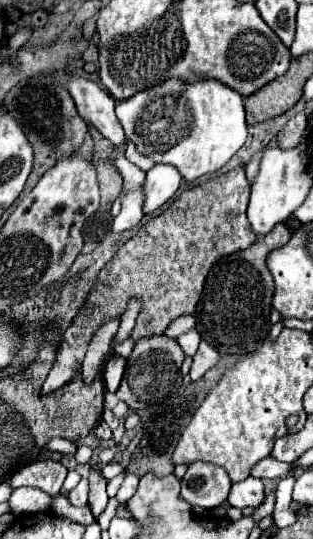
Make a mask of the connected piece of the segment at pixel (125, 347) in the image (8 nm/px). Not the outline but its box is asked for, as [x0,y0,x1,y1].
[110,336,134,358]

